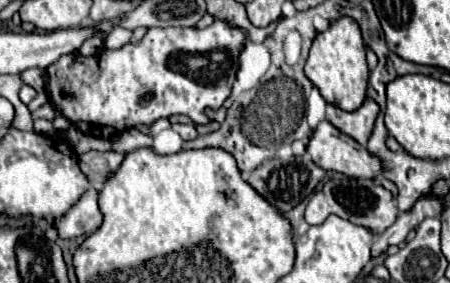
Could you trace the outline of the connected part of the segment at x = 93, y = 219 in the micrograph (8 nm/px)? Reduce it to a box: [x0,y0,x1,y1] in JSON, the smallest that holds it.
[55,188,103,238]

